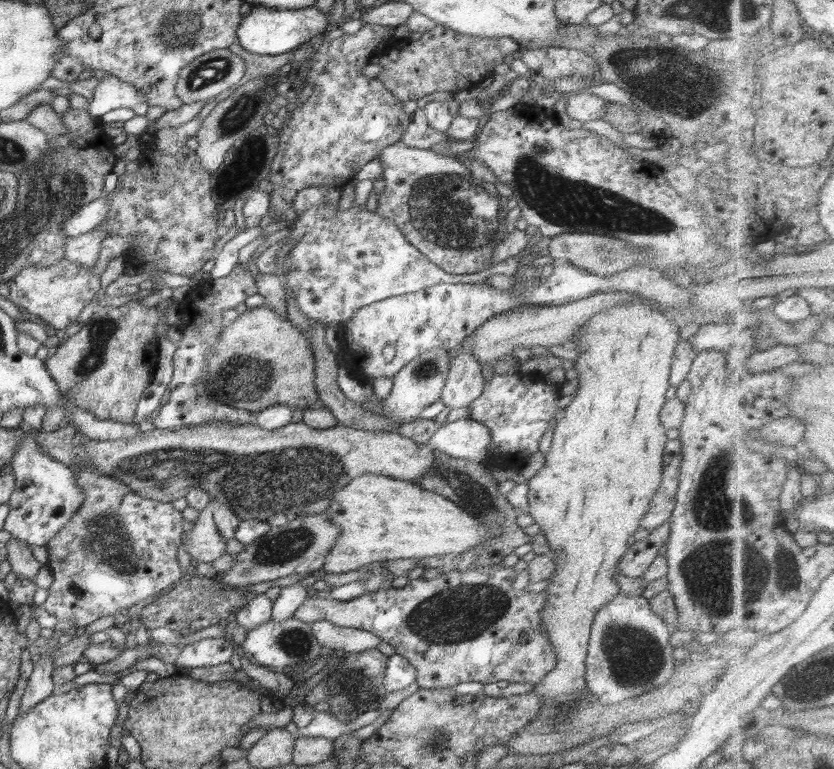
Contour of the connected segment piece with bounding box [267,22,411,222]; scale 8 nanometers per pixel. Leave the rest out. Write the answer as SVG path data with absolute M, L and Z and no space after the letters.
M362 22L362 28L355 34L343 34L330 42L324 42L316 53L307 61L302 73L306 83L313 85L313 94L300 106L293 106L289 116L281 127L278 152L274 155L272 170L267 177L273 184L269 198L269 213L273 221L282 221L282 213L293 207L294 196L300 190L310 187L339 187L343 188L358 171L371 160L374 160L380 151L387 146L401 140L406 127L411 122L411 115L404 112L402 100L396 98L376 78L362 75L362 68L370 63L376 48L390 38L389 27Z

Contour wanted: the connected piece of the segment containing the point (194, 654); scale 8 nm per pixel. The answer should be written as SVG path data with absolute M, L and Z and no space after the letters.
M229 636L204 638L194 643L181 645L182 651L175 665L200 668L230 662L236 643Z

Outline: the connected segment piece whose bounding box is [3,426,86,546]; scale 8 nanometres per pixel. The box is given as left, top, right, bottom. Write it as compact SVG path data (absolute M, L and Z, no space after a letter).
M24 426L20 429L24 429L26 437L22 439L12 457L16 489L8 502L10 510L3 529L8 531L11 537L21 541L46 546L46 543L70 522L70 517L78 512L78 507L86 498L77 486L74 470L42 451L36 441L36 434L40 429Z

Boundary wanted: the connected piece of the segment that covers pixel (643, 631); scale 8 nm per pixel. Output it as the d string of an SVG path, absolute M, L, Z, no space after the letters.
M618 593L596 613L590 627L585 676L587 692L598 696L607 706L664 686L666 679L674 673L674 658L671 657L669 640L670 630L667 629L666 622L658 614L654 614L648 599L642 595L635 597Z

